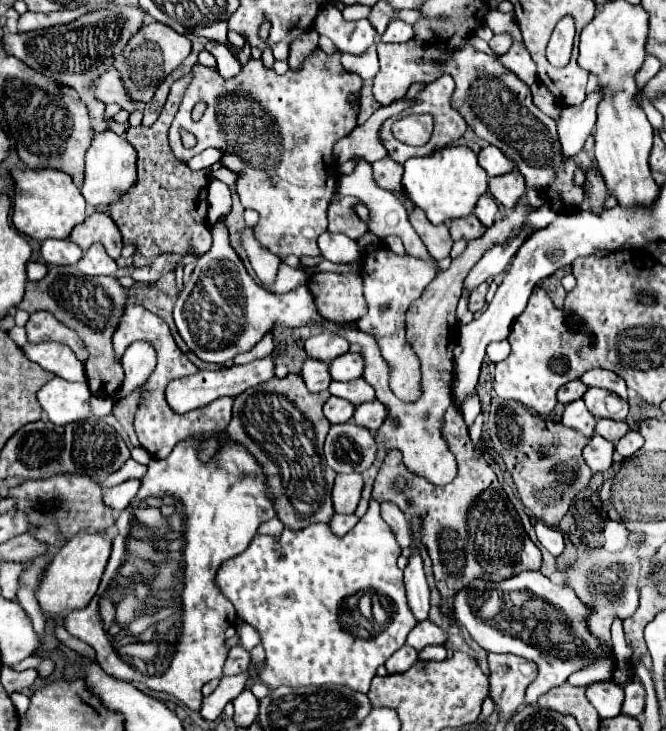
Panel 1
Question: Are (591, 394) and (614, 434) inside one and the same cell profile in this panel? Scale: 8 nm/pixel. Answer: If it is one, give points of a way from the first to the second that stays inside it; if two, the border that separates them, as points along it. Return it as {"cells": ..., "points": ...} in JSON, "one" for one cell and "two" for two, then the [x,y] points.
{"cells":"two","points":[[597,420],[601,418],[608,418],[609,420],[625,421]]}

